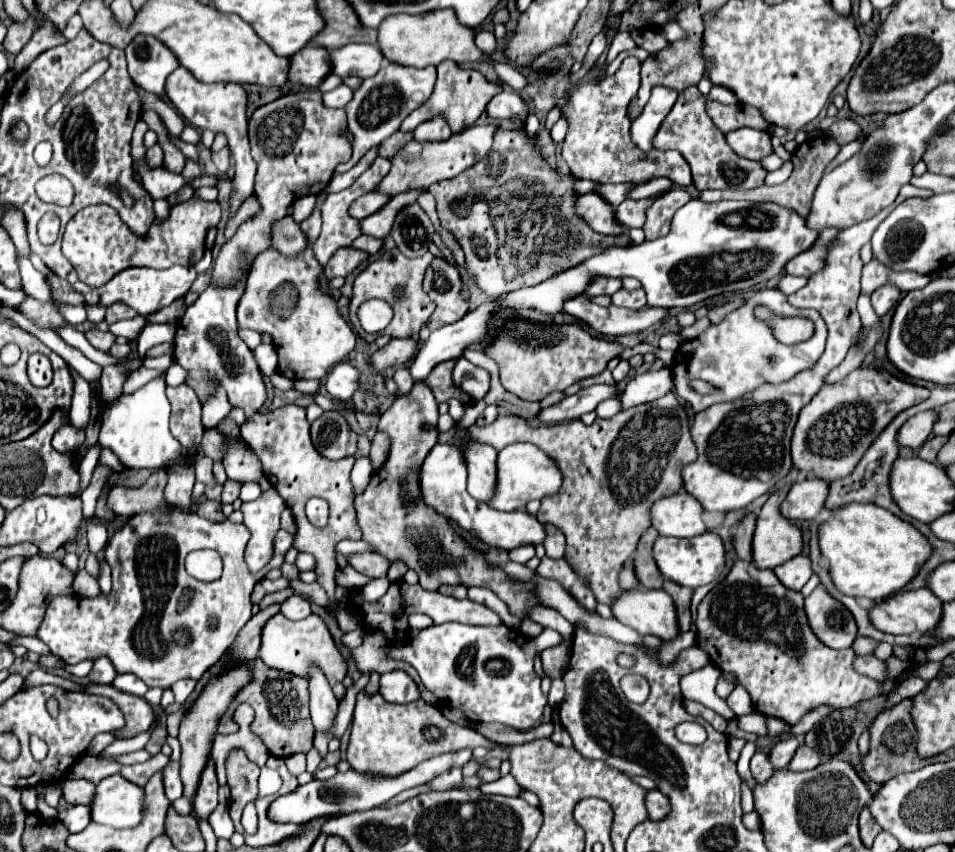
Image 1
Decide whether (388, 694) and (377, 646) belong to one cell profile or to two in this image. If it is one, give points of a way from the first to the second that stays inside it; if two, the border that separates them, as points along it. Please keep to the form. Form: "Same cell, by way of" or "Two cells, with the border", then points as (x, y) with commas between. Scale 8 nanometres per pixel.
Two cells, with the border (381, 674), (391, 673), (391, 671), (405, 671), (420, 689), (420, 698)

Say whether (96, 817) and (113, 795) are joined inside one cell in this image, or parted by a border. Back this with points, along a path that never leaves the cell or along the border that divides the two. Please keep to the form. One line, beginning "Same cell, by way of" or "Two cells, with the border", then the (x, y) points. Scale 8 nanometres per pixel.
Same cell, by way of (108, 807)

